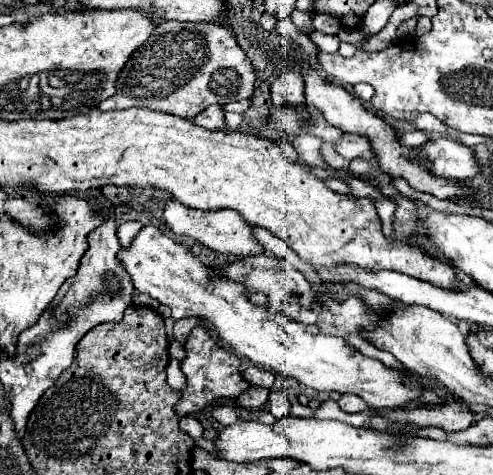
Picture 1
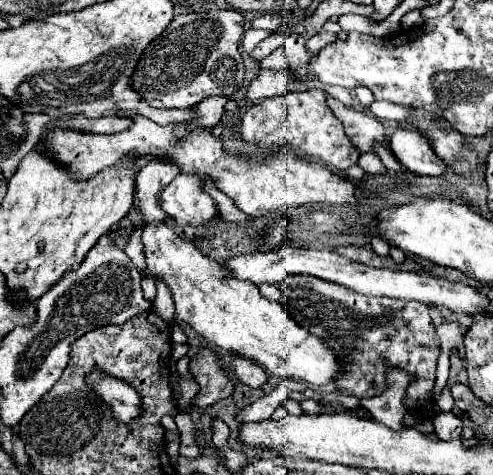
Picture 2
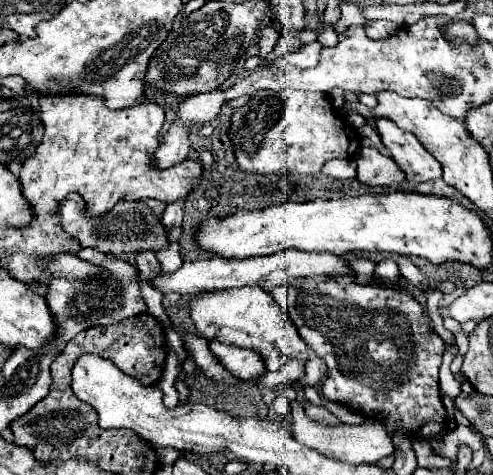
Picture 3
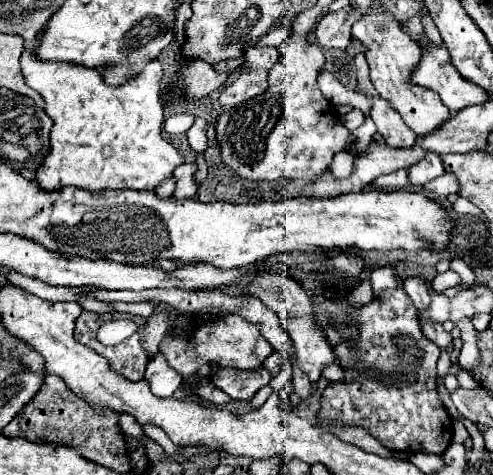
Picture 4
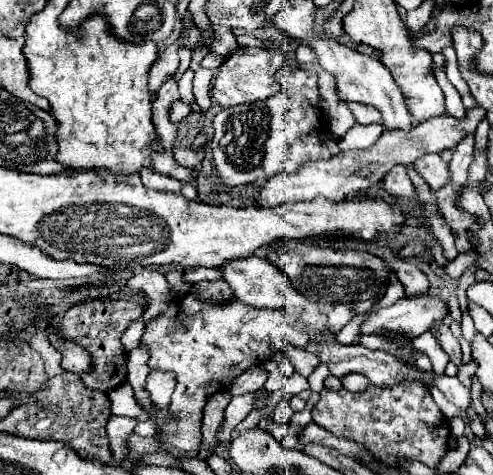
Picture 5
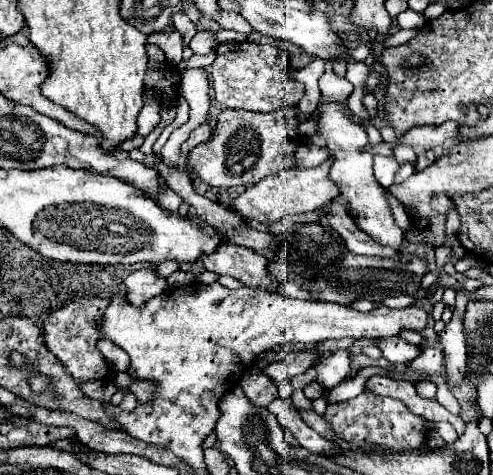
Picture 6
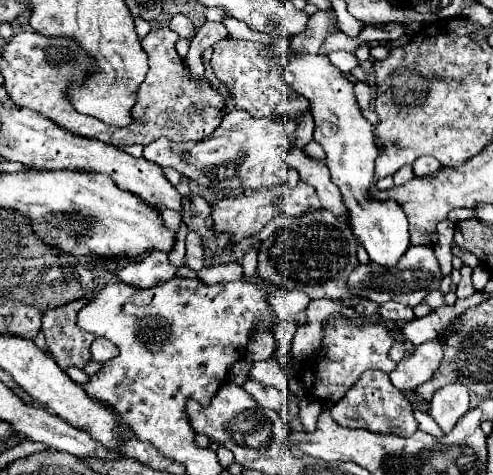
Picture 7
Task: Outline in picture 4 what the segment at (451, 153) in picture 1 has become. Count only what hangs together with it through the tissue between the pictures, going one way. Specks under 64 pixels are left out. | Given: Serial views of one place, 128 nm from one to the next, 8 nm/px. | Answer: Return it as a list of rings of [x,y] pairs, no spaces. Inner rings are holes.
[[[368,96],[368,100],[372,102],[370,118],[374,120],[378,134],[384,138],[384,142],[388,146],[410,148],[416,144],[416,134],[408,128],[398,112],[392,112],[392,108],[388,108],[388,104],[384,104],[384,100],[380,100],[380,96],[376,96],[376,98]],[[426,152],[426,156],[418,164],[414,164],[412,168],[408,168],[408,180],[410,180],[410,184],[418,184],[418,186],[428,184],[430,180],[434,180],[434,178],[438,178],[442,174],[444,174],[442,160],[434,152]]]

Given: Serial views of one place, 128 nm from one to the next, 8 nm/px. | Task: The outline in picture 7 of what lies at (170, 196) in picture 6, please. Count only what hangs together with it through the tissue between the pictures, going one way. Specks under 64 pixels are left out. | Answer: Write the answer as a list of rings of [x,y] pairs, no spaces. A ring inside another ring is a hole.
[[[162,208],[162,210],[160,210],[160,214],[162,214],[162,218],[164,218],[166,228],[170,228],[170,230],[178,230],[178,226],[180,226],[180,222],[182,222],[182,216],[180,216],[180,212],[178,212],[178,210]]]

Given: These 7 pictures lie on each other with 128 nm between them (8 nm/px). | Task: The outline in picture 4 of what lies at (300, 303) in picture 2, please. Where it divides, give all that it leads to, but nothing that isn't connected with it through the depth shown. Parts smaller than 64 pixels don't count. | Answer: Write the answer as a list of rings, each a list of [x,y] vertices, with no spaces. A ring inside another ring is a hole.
[[[402,288],[382,290],[362,308],[352,306],[346,298],[326,300],[314,306],[316,324],[322,326],[326,340],[330,340],[340,368],[344,370],[344,380],[332,382],[322,392],[320,422],[348,424],[366,428],[382,446],[398,452],[432,452],[442,454],[452,440],[452,418],[448,416],[438,390],[436,390],[436,362],[440,348],[430,342],[418,324],[418,310]]]

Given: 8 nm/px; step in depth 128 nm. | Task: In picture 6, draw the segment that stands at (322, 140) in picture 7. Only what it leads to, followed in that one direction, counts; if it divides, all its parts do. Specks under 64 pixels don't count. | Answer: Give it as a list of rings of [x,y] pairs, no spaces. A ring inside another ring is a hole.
[[[320,100],[320,120],[318,120],[318,132],[326,138],[328,150],[334,154],[334,164],[330,168],[330,178],[336,182],[336,186],[342,192],[342,198],[348,202],[348,210],[358,214],[356,224],[360,230],[364,230],[370,238],[376,242],[400,250],[404,234],[396,226],[394,216],[390,212],[390,204],[386,202],[386,194],[376,182],[372,174],[372,156],[368,152],[362,152],[362,148],[368,144],[368,134],[364,126],[352,124],[344,116],[344,106],[332,102],[332,100]]]

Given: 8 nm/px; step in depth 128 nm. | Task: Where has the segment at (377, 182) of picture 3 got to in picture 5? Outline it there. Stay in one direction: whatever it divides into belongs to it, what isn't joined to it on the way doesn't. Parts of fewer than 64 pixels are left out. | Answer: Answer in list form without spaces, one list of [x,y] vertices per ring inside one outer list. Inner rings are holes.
[[[396,166],[392,168],[392,172],[386,174],[384,178],[384,190],[392,196],[408,196],[412,198],[414,196],[414,186],[406,174],[406,168],[404,166]]]

